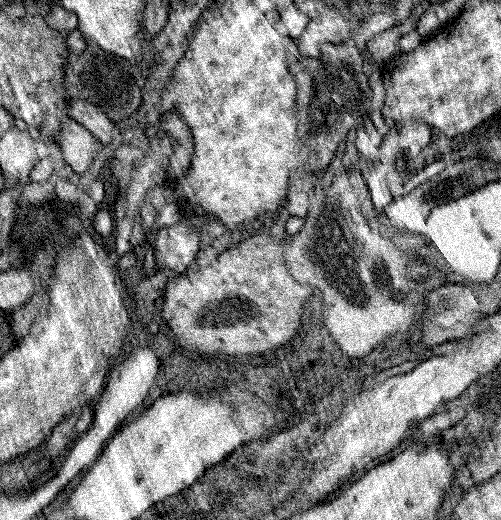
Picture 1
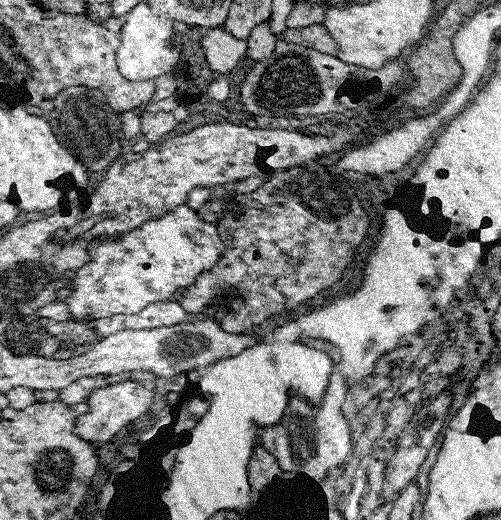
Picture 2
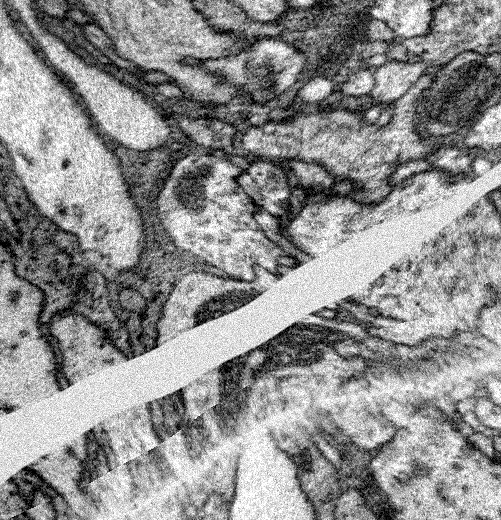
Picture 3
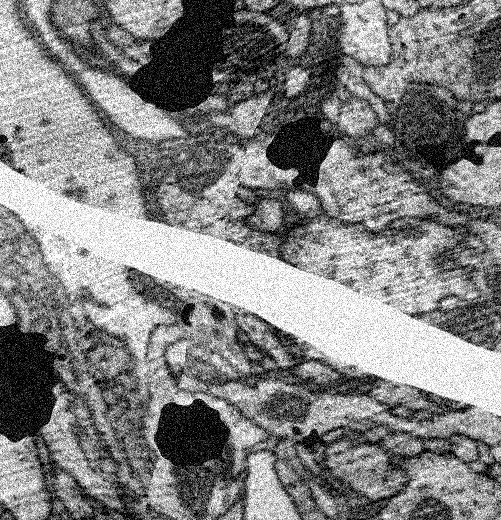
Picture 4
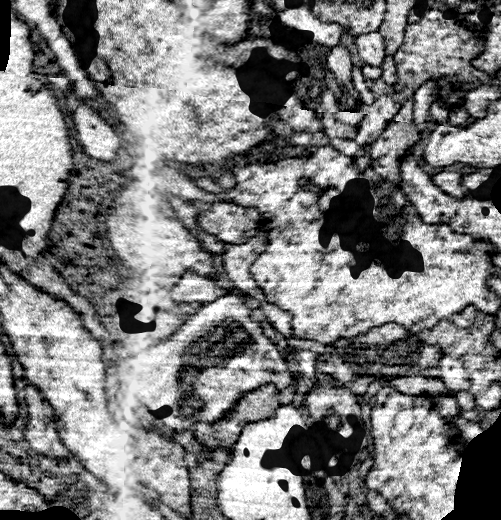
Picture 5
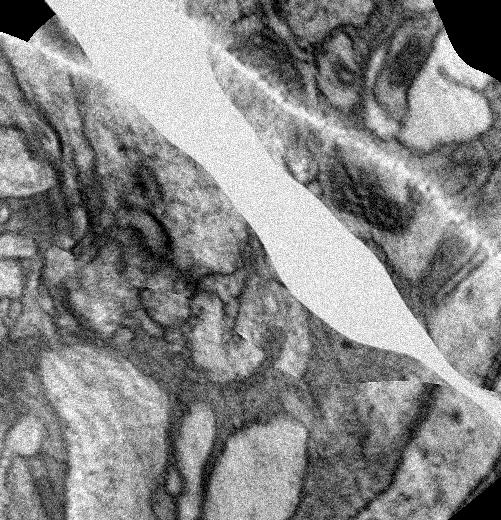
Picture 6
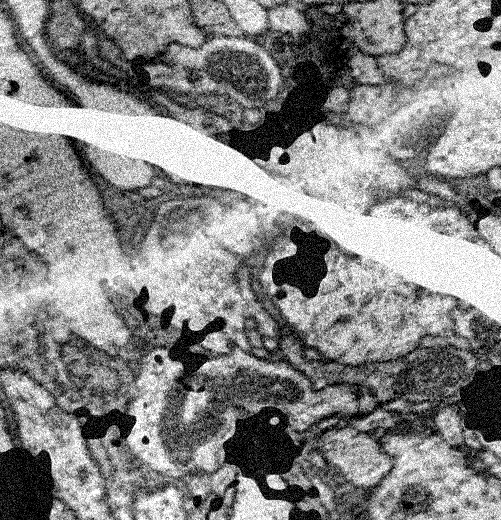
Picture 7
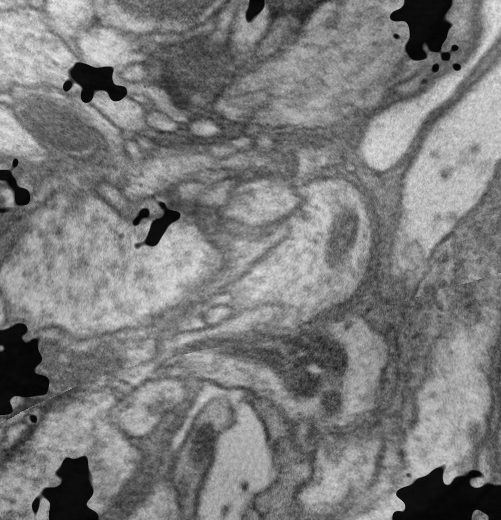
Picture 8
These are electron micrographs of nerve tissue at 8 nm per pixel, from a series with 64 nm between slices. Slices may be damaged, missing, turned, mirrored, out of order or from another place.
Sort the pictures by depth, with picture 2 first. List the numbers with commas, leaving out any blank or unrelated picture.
2, 4, 7, 3, 8, 1, 6, 5

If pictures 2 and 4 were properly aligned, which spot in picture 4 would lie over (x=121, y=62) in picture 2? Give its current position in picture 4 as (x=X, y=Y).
(x=388, y=51)

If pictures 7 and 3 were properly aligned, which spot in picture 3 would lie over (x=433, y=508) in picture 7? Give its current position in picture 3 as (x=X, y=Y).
(x=440, y=480)

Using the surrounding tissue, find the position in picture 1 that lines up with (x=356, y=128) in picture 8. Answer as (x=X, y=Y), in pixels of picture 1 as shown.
(x=121, y=351)

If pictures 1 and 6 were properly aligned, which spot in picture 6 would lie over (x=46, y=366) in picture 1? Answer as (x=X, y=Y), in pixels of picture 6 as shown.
(x=104, y=467)

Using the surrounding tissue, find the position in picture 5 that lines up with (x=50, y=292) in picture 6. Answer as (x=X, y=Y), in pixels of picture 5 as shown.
(x=314, y=147)

